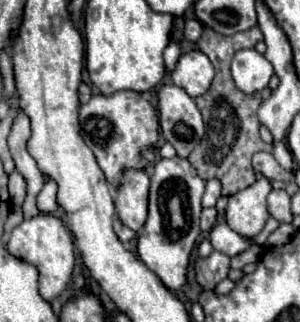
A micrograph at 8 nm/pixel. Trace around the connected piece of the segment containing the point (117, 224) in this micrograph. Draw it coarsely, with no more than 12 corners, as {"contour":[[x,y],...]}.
{"contour":[[114,218],[114,232],[120,242],[134,238],[134,230]]}

